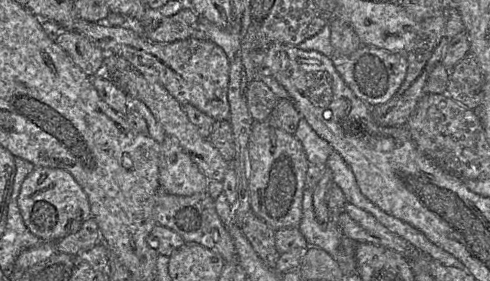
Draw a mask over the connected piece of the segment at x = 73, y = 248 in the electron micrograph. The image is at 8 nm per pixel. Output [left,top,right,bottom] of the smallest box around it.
[56,218,101,255]

